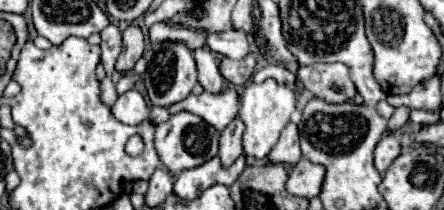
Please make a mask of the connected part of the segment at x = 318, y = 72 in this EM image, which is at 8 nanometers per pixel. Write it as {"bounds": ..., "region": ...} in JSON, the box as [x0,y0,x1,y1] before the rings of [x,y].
{"bounds":[297,62,357,104],"region":[[[341,62],[299,68],[297,78],[309,92],[331,104],[349,102],[357,92],[355,84],[351,82],[349,68],[345,68]]]}

